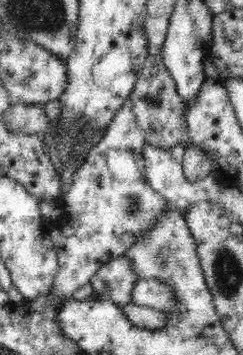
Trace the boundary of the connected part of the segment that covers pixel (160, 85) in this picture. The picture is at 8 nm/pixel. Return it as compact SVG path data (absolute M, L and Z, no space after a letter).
M161 50L156 56L150 56L144 61L129 99L132 101L137 125L144 131L145 140L148 144L166 150L176 145L186 148L187 144L183 142L183 134L187 127L187 120L183 116L186 100L178 94L174 79L163 63Z

